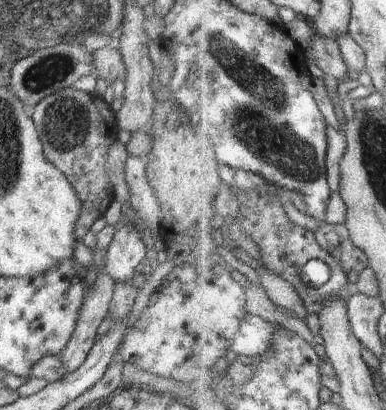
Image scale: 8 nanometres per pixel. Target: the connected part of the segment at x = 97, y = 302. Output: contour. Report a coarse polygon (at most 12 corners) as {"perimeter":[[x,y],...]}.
{"perimeter":[[107,274],[83,298],[59,359],[66,375],[90,354],[115,285]]}

